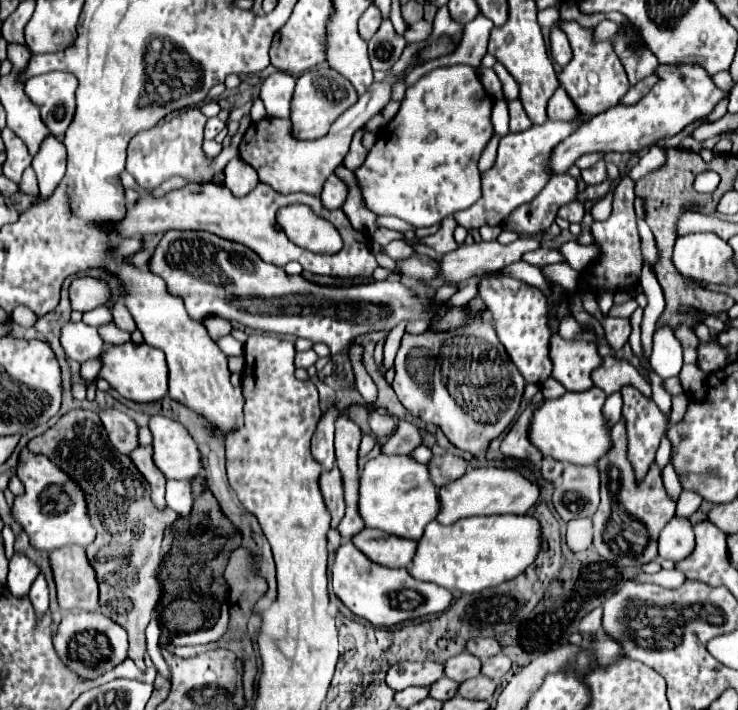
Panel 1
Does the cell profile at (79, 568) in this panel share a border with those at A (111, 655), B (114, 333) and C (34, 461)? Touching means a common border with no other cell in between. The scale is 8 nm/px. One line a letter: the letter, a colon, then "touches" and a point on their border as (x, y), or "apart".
A: touches (82, 610)
B: apart
C: touches (68, 545)

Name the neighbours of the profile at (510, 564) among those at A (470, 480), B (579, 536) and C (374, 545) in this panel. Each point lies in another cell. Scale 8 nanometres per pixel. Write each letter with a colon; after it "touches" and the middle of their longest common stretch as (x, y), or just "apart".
A: touches (478, 515)
B: apart
C: touches (414, 554)

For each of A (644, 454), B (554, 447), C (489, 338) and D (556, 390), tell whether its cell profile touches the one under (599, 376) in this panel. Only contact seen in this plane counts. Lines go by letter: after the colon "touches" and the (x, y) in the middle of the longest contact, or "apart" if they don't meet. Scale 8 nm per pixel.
A: touches (635, 388)
B: touches (601, 389)
C: apart
D: apart

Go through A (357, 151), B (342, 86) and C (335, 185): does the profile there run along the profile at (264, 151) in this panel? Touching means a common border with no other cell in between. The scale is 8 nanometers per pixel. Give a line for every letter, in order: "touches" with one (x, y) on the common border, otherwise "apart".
A: touches (350, 143)
B: touches (328, 128)
C: touches (325, 181)

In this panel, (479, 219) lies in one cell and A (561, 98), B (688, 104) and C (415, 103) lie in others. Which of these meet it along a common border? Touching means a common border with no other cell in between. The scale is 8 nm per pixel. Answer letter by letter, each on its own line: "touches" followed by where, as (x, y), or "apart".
A: touches (565, 122)
B: touches (554, 146)
C: touches (476, 200)

